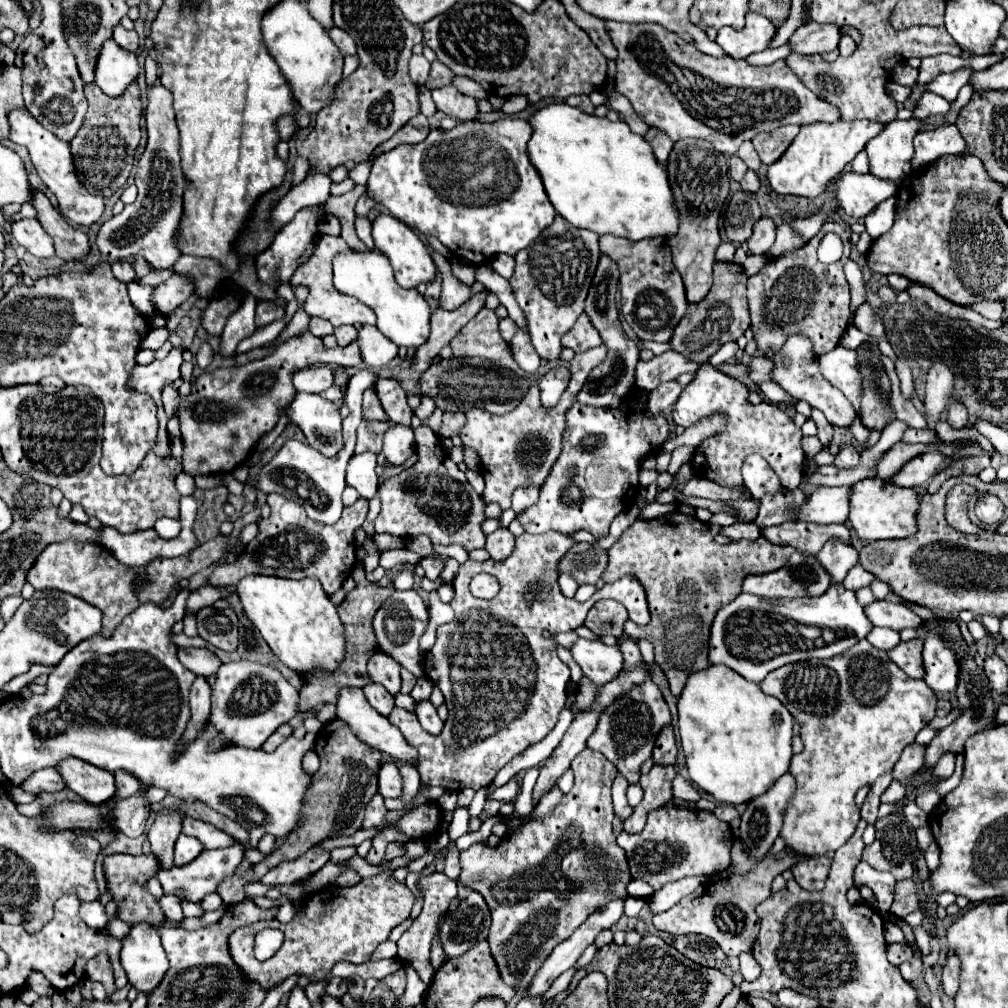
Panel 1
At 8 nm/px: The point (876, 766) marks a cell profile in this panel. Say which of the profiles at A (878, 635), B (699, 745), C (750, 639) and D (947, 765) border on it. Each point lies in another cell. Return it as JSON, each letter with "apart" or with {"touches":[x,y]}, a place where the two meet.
{"A":{"touches":[874,646]},"B":{"touches":[779,701]},"C":{"touches":[810,659]},"D":"apart"}

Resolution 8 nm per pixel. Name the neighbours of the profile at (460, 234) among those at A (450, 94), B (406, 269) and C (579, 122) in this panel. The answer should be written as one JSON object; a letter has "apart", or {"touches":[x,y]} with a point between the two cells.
{"A":{"touches":[466,120]},"B":{"touches":[407,225]},"C":{"touches":[537,171]}}

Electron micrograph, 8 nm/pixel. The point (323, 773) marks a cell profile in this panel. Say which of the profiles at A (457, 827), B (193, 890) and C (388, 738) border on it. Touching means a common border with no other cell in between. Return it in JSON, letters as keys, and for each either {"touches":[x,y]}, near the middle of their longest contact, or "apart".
{"A":"apart","B":{"touches":[223,880]},"C":{"touches":[357,736]}}

